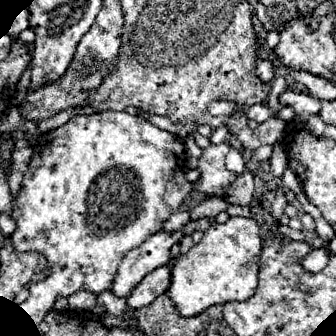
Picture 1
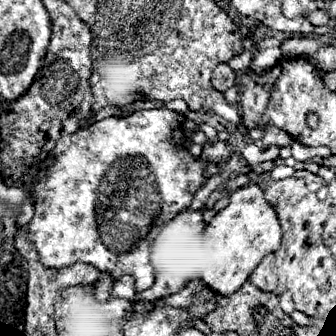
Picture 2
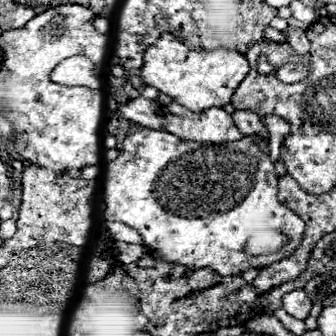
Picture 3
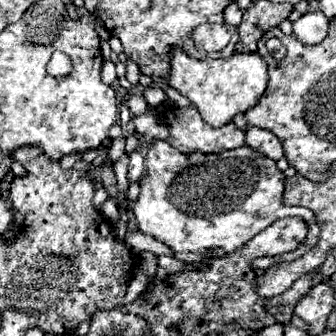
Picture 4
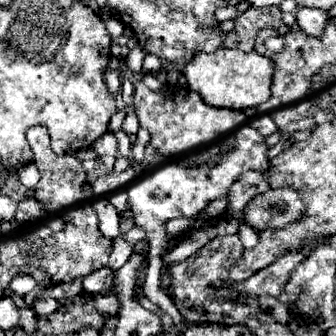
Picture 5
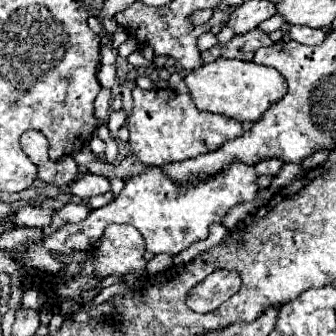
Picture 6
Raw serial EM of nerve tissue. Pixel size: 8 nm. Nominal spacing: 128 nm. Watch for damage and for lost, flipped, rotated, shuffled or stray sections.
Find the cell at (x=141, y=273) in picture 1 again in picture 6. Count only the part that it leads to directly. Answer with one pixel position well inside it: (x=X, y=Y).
(x=166, y=127)

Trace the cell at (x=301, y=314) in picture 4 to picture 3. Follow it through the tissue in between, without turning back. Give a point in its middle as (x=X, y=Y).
(x=297, y=303)

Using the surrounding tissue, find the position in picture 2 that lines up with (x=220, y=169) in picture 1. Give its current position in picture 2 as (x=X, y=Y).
(x=218, y=146)

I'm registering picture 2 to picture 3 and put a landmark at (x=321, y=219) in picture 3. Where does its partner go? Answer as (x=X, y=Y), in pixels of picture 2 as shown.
(x=39, y=280)

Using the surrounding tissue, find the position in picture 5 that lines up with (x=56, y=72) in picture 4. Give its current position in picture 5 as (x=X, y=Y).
(x=60, y=68)

